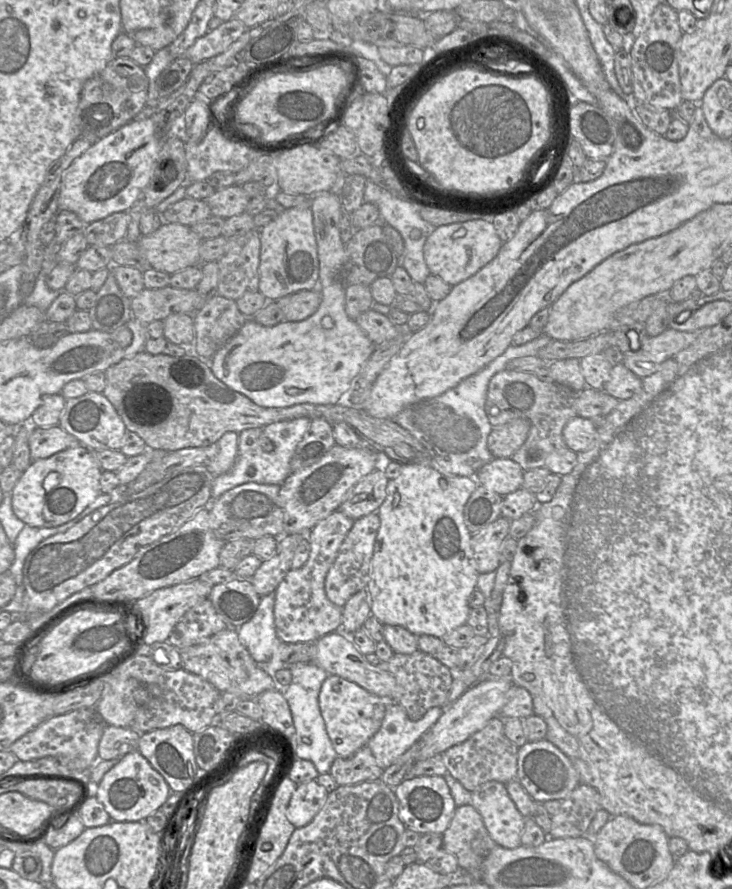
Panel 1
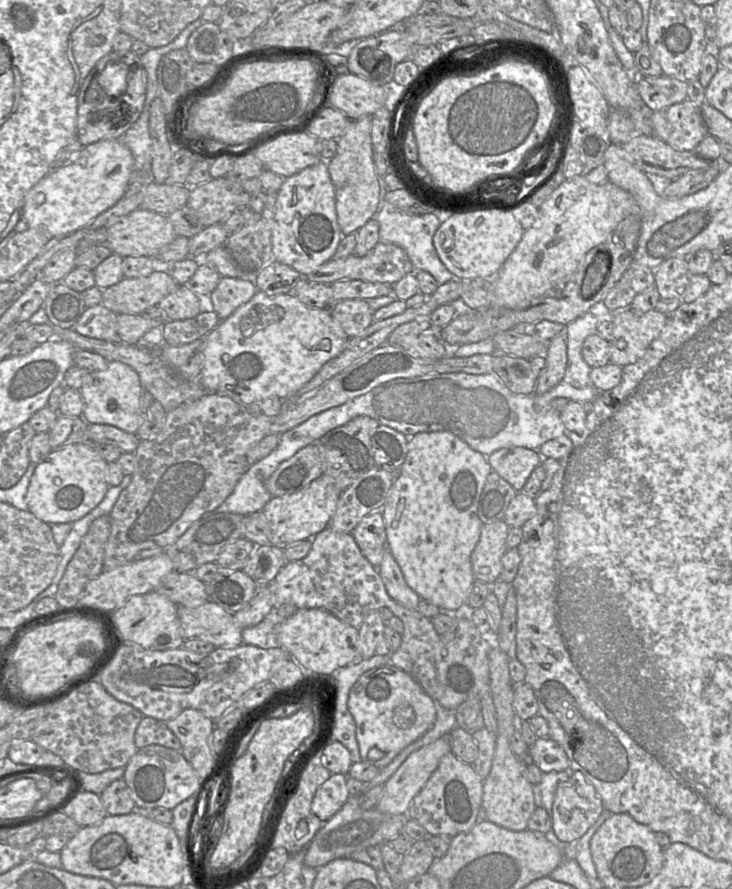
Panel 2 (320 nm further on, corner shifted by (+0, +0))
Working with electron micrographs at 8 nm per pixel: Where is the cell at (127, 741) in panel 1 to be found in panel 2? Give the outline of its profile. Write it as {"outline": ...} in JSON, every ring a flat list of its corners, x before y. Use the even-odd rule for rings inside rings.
{"outline":[[144,716,135,732,137,748,158,744,176,751,182,751,182,745,177,736,168,728,167,723,153,717]]}

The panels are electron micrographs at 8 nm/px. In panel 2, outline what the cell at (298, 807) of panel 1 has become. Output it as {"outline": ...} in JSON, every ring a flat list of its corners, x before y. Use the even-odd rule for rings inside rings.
{"outline":[[332,774,317,789,311,810,323,823,334,816,349,798,346,779,345,774]]}

